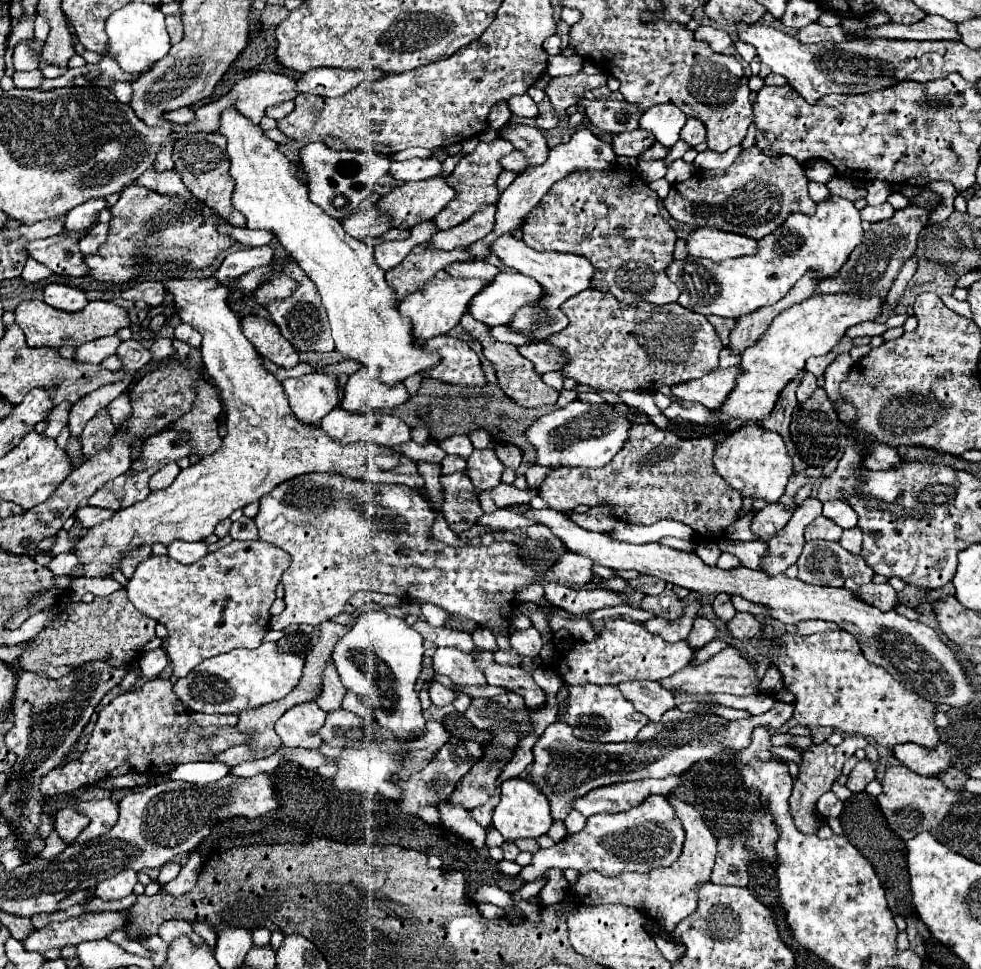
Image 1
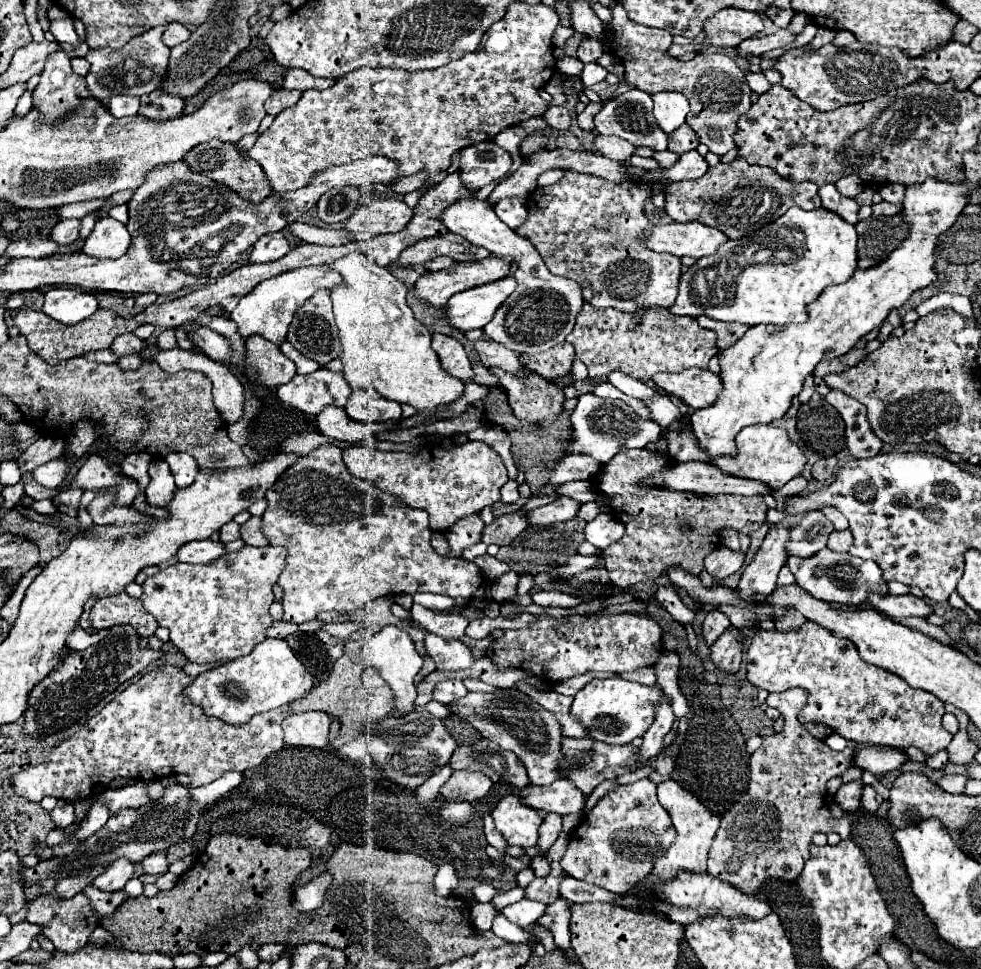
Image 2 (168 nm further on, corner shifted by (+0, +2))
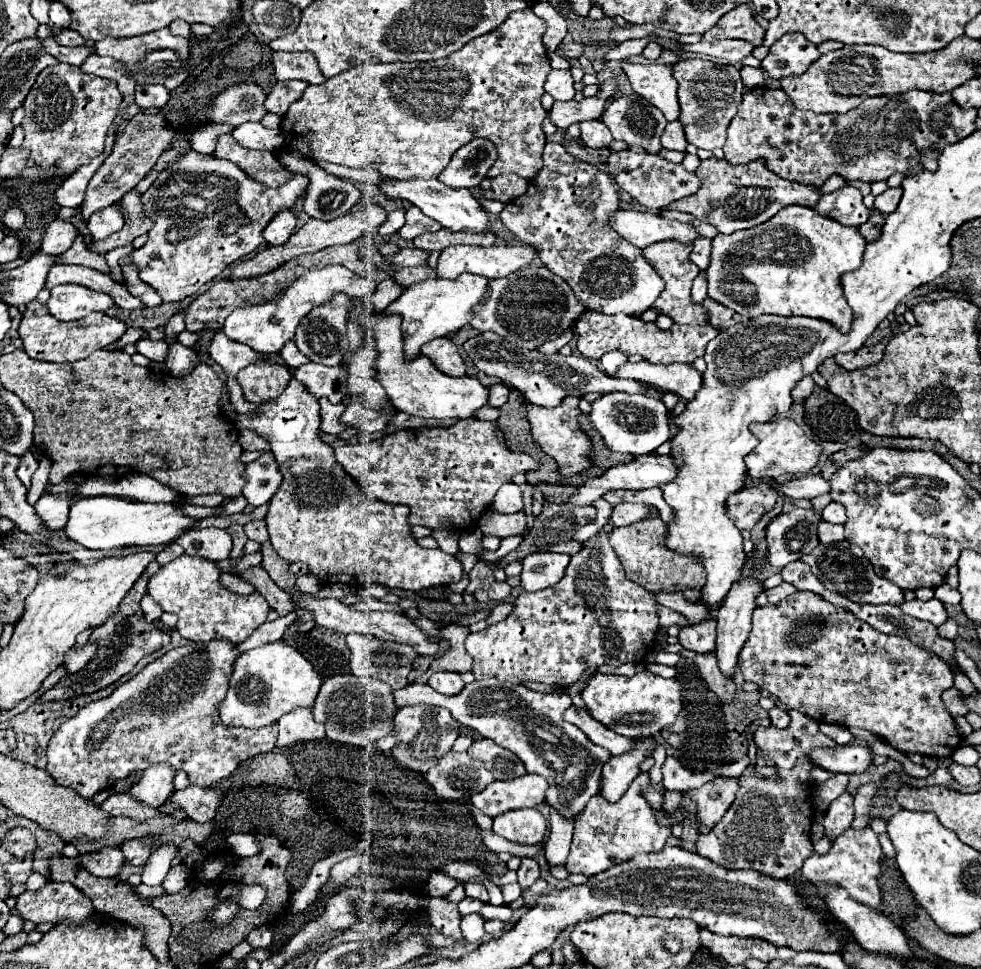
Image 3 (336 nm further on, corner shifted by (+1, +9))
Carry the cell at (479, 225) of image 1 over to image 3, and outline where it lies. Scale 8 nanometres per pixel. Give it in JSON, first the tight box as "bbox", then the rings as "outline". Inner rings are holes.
{"bbox":[607,150,701,210],"outline":[[[631,150],[611,152],[607,158],[607,170],[615,182],[625,192],[629,192],[639,204],[643,204],[647,208],[655,208],[655,210],[669,206],[673,200],[695,194],[701,186],[701,180],[695,174],[687,172],[681,164],[671,164],[671,162],[663,160],[657,154],[637,154]]]}

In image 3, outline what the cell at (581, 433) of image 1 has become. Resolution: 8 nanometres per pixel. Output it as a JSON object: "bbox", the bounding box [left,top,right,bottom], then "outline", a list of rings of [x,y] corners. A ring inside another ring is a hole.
{"bbox":[587,392,669,456],"outline":[[[611,392],[593,400],[591,412],[587,414],[591,426],[601,434],[605,446],[611,452],[627,452],[633,456],[651,454],[663,442],[669,440],[669,418],[661,400],[653,400],[641,394]]]}

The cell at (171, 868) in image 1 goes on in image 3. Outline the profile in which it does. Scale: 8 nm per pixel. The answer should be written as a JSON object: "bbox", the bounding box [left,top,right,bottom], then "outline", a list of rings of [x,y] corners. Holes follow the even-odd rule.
{"bbox":[121,840,155,866],"outline":[[[127,840],[125,844],[121,844],[121,850],[129,864],[145,866],[145,860],[149,860],[155,848],[149,848],[149,844],[141,844],[139,840]]]}

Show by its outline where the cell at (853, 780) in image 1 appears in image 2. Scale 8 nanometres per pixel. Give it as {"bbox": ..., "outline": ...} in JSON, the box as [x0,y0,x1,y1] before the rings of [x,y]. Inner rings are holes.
{"bbox":[834,781,862,813],"outline":[[[850,781],[838,789],[834,801],[842,807],[844,813],[854,813],[860,807],[860,795],[862,795],[862,781]]]}

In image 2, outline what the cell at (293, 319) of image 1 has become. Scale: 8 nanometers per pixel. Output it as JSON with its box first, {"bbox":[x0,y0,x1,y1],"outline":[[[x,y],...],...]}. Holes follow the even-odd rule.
{"bbox":[288,289,342,365],"outline":[[[326,289],[318,291],[318,295],[314,295],[308,303],[304,303],[298,309],[298,315],[294,315],[294,323],[290,325],[288,331],[288,341],[308,359],[316,361],[318,365],[326,365],[332,359],[336,359],[342,351],[340,345],[340,337],[338,337],[338,327],[332,315],[332,301],[330,301],[330,293]]]}

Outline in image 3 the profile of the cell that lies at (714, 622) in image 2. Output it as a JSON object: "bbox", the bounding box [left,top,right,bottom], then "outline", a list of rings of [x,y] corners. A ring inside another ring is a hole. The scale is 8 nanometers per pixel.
{"bbox":[679,620,717,652],"outline":[[[703,620],[693,626],[685,626],[679,632],[679,642],[693,652],[711,652],[717,636],[717,622],[715,620]]]}

